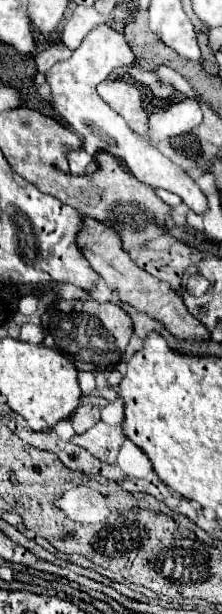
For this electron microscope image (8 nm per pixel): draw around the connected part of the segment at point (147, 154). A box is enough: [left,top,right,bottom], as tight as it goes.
[45,25,205,213]

